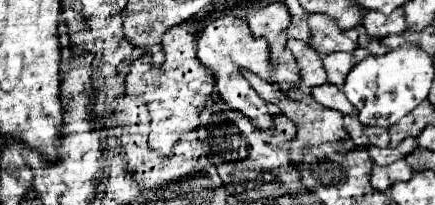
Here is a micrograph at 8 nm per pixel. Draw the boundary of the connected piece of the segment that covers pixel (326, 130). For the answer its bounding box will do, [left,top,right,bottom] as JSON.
[277,88,345,144]

